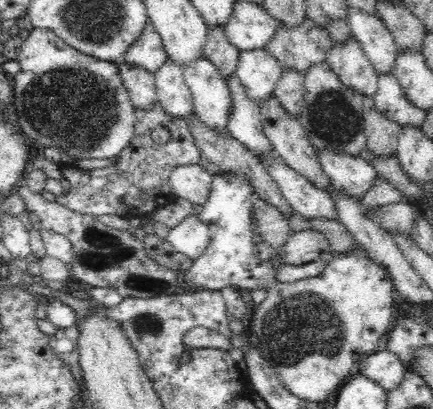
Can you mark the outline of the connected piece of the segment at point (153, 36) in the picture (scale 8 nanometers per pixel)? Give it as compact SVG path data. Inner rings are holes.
M148 20L143 35L127 49L124 61L129 67L138 67L154 74L165 59L168 57L161 36L155 31L152 21Z

